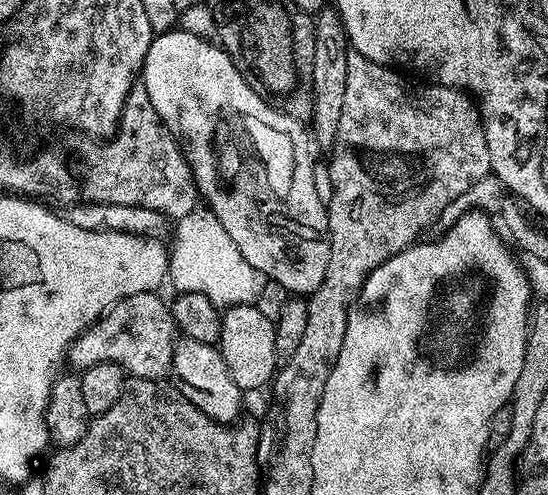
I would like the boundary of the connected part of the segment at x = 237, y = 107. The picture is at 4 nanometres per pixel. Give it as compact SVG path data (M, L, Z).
M172 28L156 33L152 37L149 52L143 61L141 85L145 88L145 92L149 92L149 100L153 100L153 108L157 108L157 116L161 116L161 120L169 128L169 132L179 143L183 155L187 158L187 163L190 164L195 177L195 188L199 191L200 199L205 203L207 209L215 214L225 231L229 232L230 239L237 244L237 249L245 260L253 268L259 269L267 280L286 288L288 295L310 296L314 294L316 288L323 282L325 247L328 245L329 239L327 237L327 208L321 197L318 196L317 188L314 187L314 168L317 162L315 158L311 159L312 143L309 141L309 134L304 123L287 115L277 107L271 106L261 95L253 92L253 88L249 88L245 76L241 76L241 72L222 46L201 36L195 36L188 30Z

